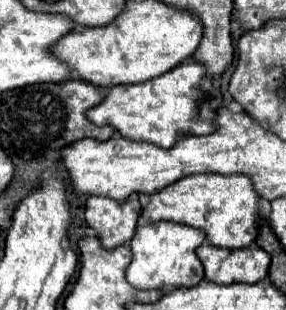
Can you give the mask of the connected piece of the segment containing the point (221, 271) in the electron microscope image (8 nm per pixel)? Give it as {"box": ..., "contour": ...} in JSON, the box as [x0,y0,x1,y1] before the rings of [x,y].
{"box":[196,243,270,283],"contour":[[[208,243],[196,249],[204,265],[204,275],[212,283],[258,283],[268,275],[270,255],[258,247],[220,249]]]}

